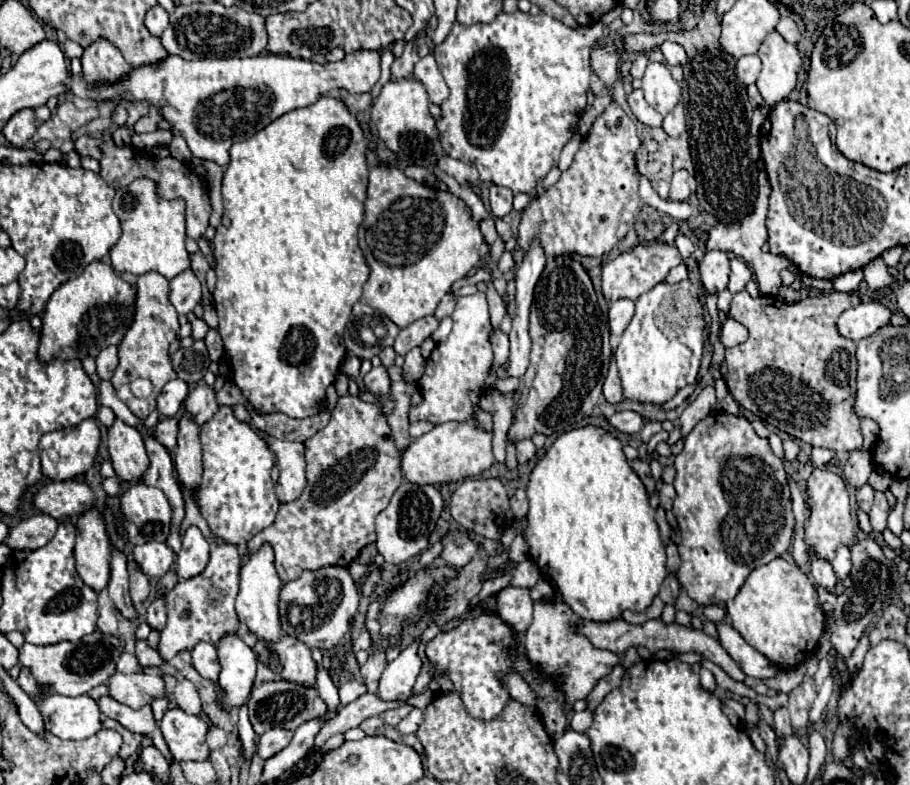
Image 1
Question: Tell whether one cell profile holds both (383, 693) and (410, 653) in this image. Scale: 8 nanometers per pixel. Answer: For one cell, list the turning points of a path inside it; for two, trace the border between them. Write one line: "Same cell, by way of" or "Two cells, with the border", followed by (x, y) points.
Same cell, by way of (395, 673)

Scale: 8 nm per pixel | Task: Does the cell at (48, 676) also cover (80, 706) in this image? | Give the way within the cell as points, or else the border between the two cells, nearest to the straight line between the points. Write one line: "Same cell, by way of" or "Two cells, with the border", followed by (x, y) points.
Two cells, with the border (22, 668), (31, 671), (37, 686), (47, 694), (58, 694), (68, 697), (88, 694)

